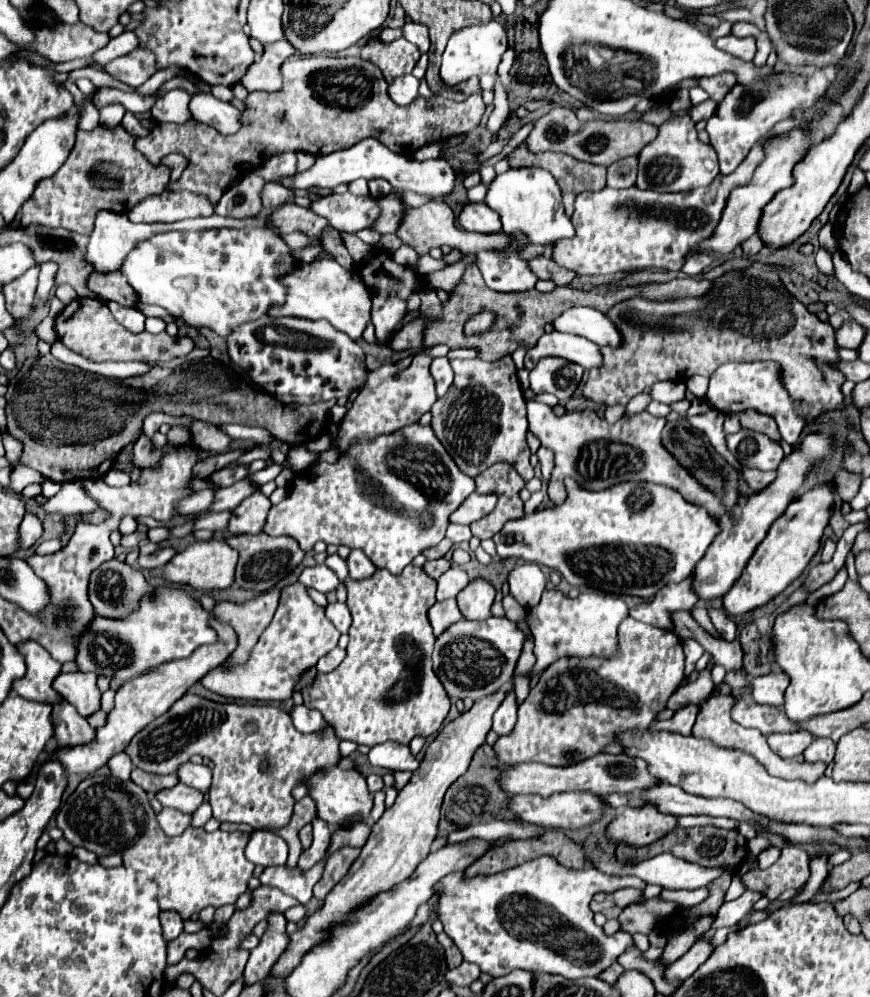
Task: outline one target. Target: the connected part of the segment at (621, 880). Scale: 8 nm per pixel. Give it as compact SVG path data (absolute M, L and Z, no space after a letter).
M541 856L493 876L463 880L463 874L449 874L435 890L441 892L439 920L443 922L445 934L461 950L465 962L477 964L481 972L493 978L521 968L577 980L597 976L629 946L635 946L633 936L627 932L605 936L603 928L595 926L589 908L595 892L605 890L613 894L627 886L643 890L645 882L633 876L607 876L593 866L569 870L555 858Z

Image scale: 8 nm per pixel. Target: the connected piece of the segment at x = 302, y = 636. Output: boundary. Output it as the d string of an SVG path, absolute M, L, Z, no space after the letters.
M299 582L289 584L281 590L279 608L271 620L271 624L261 634L259 642L251 650L247 664L233 666L229 672L223 672L221 666L211 670L201 678L201 684L227 698L243 698L243 700L287 700L293 694L295 682L299 674L317 664L321 656L331 652L337 646L339 632L325 616L325 608L317 606L305 586Z

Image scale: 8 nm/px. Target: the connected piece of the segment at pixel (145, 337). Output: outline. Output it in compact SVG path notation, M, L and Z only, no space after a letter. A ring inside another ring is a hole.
M77 298L63 308L63 312L55 318L55 332L59 340L73 350L75 354L93 360L93 362L169 362L173 358L187 356L195 342L189 336L169 336L167 332L161 334L133 334L123 328L111 314L105 302L97 298Z

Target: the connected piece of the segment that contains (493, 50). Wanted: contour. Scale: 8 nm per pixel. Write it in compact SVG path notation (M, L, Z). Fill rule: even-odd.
M491 20L489 24L481 24L481 26L469 26L463 30L457 30L449 42L447 48L443 52L443 62L441 62L441 78L447 86L455 86L459 82L469 80L471 76L483 76L483 74L497 74L499 62L503 58L503 54L509 48L509 40L507 40L507 32L503 28L503 24L499 24L497 20Z

